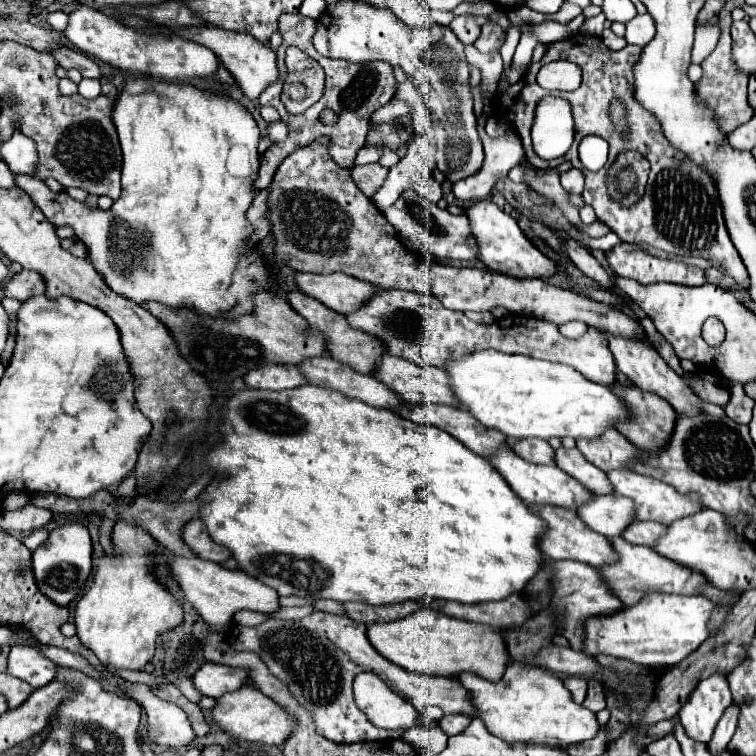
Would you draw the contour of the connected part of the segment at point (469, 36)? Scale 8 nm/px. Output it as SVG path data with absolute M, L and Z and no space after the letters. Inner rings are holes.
M464 13L460 17L456 17L450 23L450 29L456 33L456 37L464 43L464 45L472 45L478 35L480 35L480 25L476 21L476 17L472 13Z

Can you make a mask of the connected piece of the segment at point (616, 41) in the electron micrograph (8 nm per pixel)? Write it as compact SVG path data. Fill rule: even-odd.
M604 29L604 33L602 33L602 41L604 41L610 49L622 49L622 47L626 45L626 39L614 35L610 29Z

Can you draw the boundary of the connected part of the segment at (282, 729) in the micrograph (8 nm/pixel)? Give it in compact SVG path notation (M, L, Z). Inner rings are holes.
M246 685L236 691L224 693L220 699L216 699L216 705L212 707L212 721L236 739L246 739L254 743L262 741L266 745L282 745L292 731L292 721L288 713L282 707L278 707L270 697Z

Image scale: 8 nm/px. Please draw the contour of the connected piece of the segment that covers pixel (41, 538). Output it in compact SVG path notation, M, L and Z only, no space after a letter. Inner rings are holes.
M36 529L36 531L32 531L32 533L24 539L24 545L26 545L30 551L36 551L36 549L46 541L46 537L48 537L48 531L46 531L46 529Z

